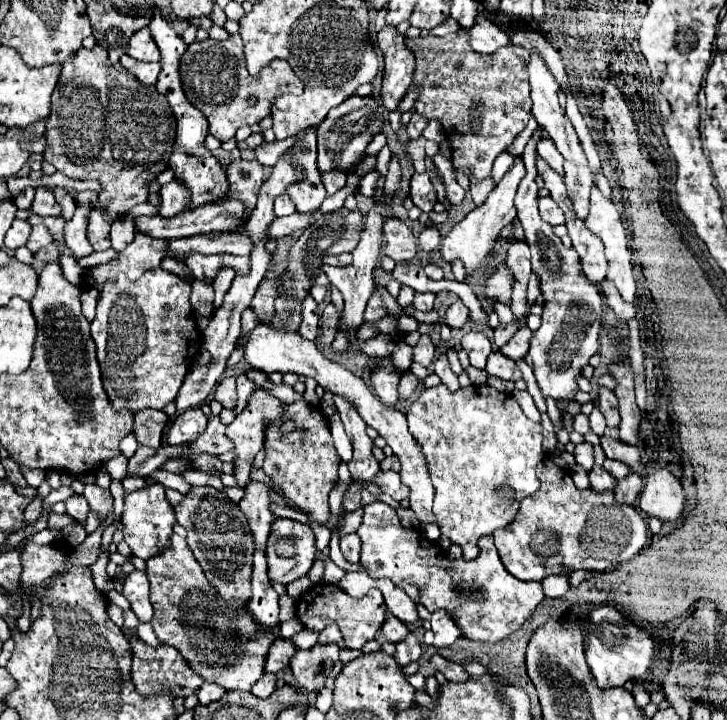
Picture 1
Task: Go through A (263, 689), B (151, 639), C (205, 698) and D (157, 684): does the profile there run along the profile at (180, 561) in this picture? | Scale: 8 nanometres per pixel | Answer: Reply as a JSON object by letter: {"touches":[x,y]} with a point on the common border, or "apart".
{"A":{"touches":[256,681]},"B":{"touches":[156,634]},"C":{"touches":[217,684]},"D":{"touches":[186,660]}}

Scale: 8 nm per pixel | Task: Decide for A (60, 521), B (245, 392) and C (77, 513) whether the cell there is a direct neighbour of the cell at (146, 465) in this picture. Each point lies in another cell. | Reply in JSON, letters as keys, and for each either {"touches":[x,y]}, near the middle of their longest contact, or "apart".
{"A":"apart","B":"apart","C":"apart"}

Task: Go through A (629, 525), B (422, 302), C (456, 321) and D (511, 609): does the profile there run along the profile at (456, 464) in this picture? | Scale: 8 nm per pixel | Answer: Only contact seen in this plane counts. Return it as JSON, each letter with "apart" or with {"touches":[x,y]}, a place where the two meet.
{"A":{"touches":[524,499]},"B":"apart","C":"apart","D":{"touches":[478,548]}}

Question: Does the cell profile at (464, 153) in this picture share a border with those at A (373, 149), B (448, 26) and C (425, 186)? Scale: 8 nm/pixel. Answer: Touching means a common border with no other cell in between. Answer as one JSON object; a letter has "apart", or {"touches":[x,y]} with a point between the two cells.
{"A":"apart","B":{"touches":[444,34]},"C":"apart"}

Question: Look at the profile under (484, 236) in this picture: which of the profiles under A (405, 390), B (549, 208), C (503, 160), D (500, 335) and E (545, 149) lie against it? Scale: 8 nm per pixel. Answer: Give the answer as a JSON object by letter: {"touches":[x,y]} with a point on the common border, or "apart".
{"A":"apart","B":"apart","C":{"touches":[507,169]},"D":"apart","E":"apart"}

